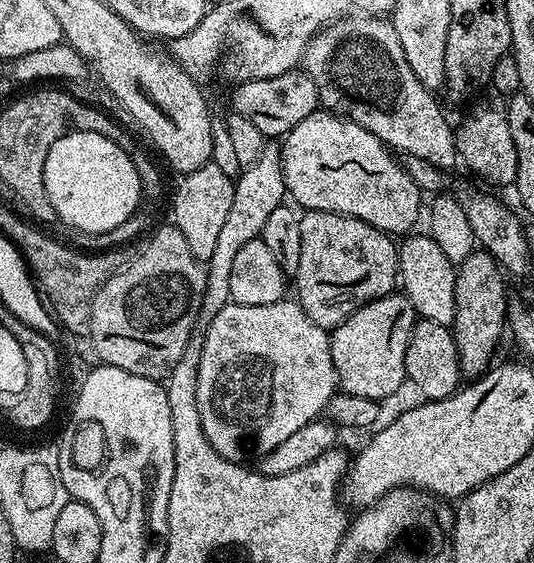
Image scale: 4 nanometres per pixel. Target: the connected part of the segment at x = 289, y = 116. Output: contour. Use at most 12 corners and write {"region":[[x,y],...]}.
{"region":[[302,68],[232,90],[234,113],[267,140],[320,109]]}

